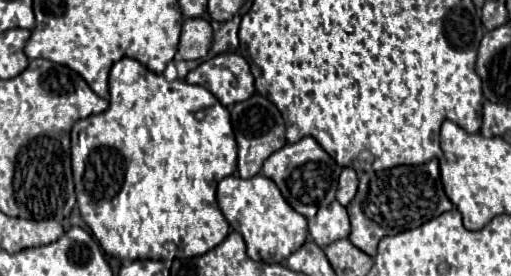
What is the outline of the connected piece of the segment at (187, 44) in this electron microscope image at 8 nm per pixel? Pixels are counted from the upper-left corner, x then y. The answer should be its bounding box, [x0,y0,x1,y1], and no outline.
[179,18,213,60]

